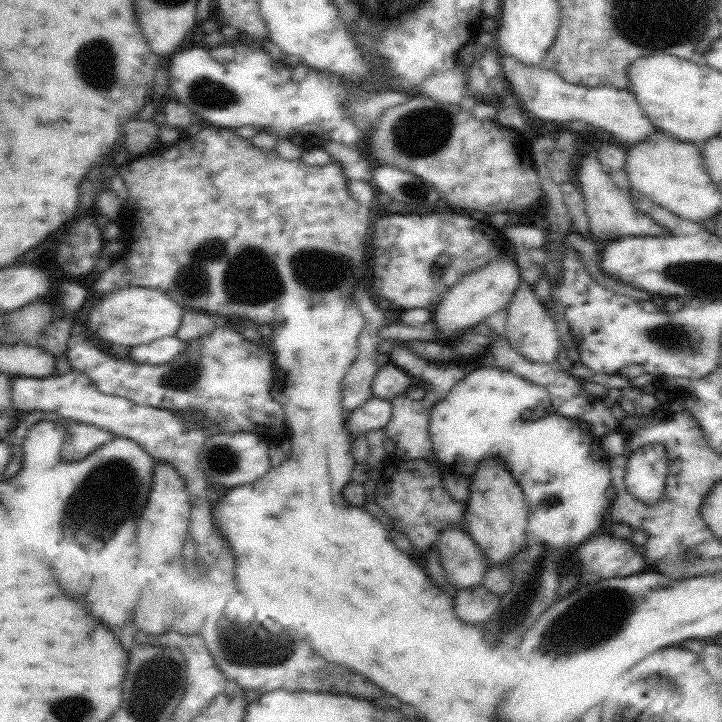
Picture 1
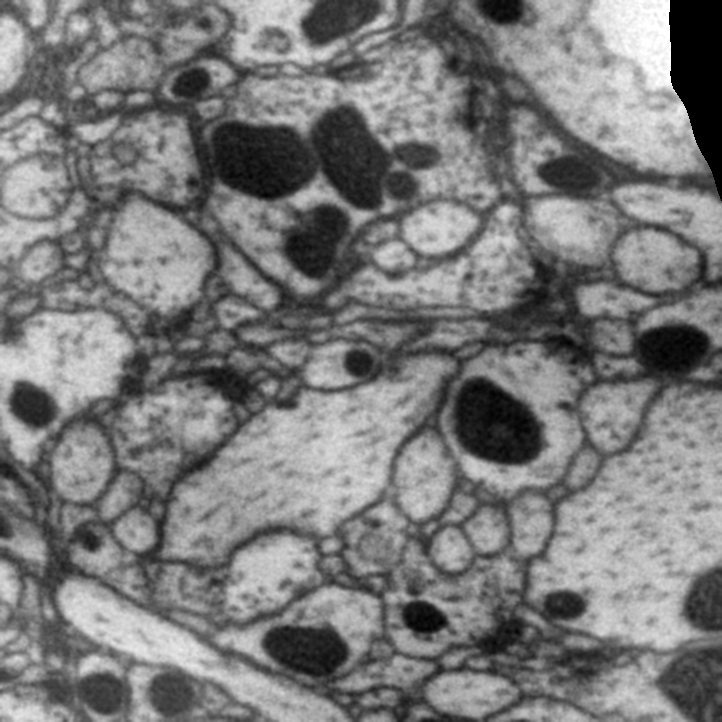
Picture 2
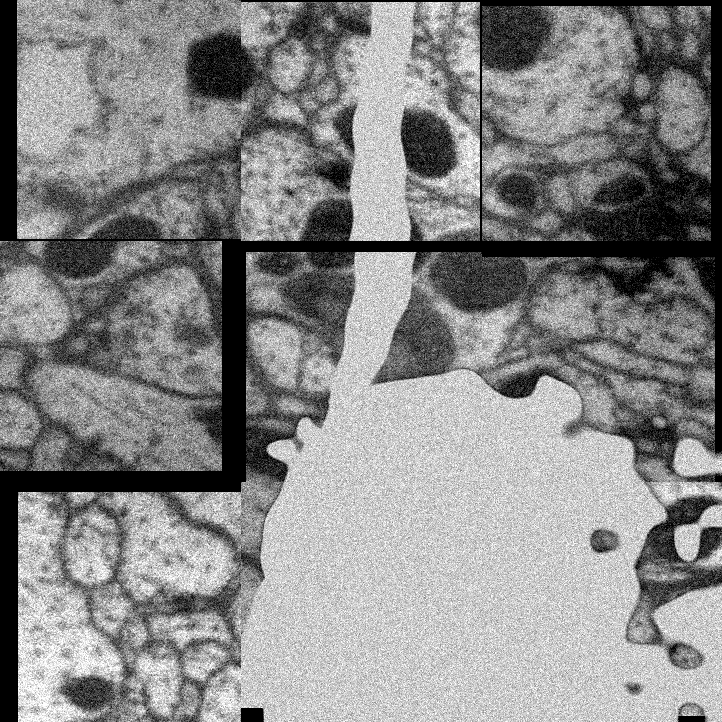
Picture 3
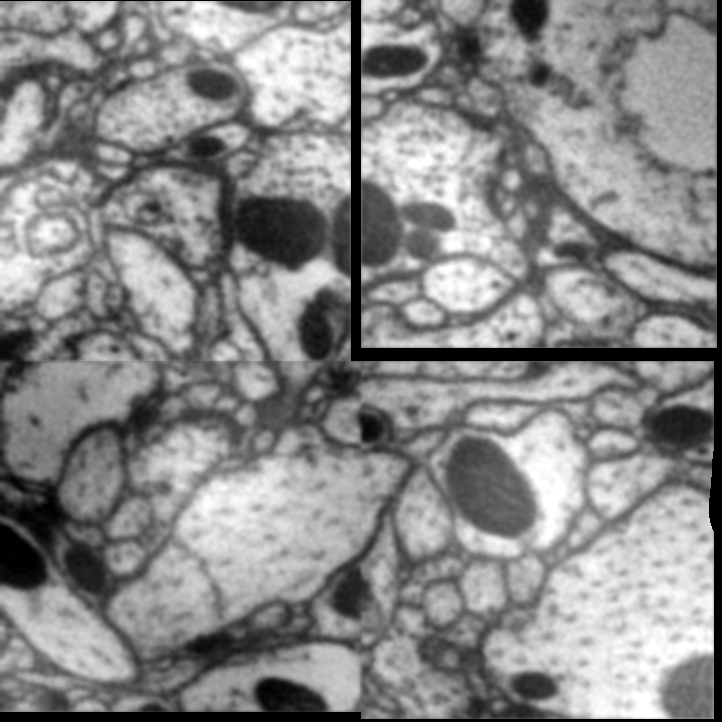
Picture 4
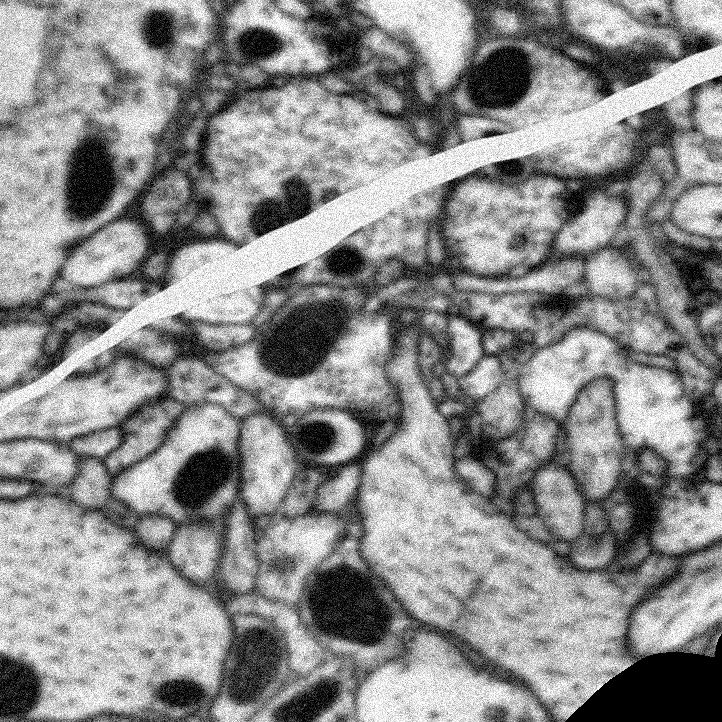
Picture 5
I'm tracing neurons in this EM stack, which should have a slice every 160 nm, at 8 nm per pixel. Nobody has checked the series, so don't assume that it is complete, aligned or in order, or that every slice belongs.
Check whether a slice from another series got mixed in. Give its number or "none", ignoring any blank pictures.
none

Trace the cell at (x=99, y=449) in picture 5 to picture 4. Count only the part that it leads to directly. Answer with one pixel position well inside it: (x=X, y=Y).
(x=605, y=443)

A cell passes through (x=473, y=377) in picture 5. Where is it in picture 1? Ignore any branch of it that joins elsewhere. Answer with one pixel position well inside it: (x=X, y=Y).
(x=375, y=414)

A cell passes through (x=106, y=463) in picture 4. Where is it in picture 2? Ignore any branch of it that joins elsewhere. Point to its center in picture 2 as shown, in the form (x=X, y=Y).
(x=81, y=466)

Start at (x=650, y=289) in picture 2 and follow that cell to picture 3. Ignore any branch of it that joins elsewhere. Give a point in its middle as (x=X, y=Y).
(x=25, y=311)

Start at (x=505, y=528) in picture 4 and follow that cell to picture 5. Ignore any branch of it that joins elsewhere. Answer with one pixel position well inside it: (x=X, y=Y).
(x=195, y=475)

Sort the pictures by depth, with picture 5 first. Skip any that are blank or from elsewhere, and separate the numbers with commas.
5, 1, 4, 2, 3

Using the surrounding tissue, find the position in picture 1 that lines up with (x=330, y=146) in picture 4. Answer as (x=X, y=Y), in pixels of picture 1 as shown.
(x=285, y=181)

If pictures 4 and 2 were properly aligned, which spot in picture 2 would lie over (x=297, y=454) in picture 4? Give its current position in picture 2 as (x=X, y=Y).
(x=287, y=398)

